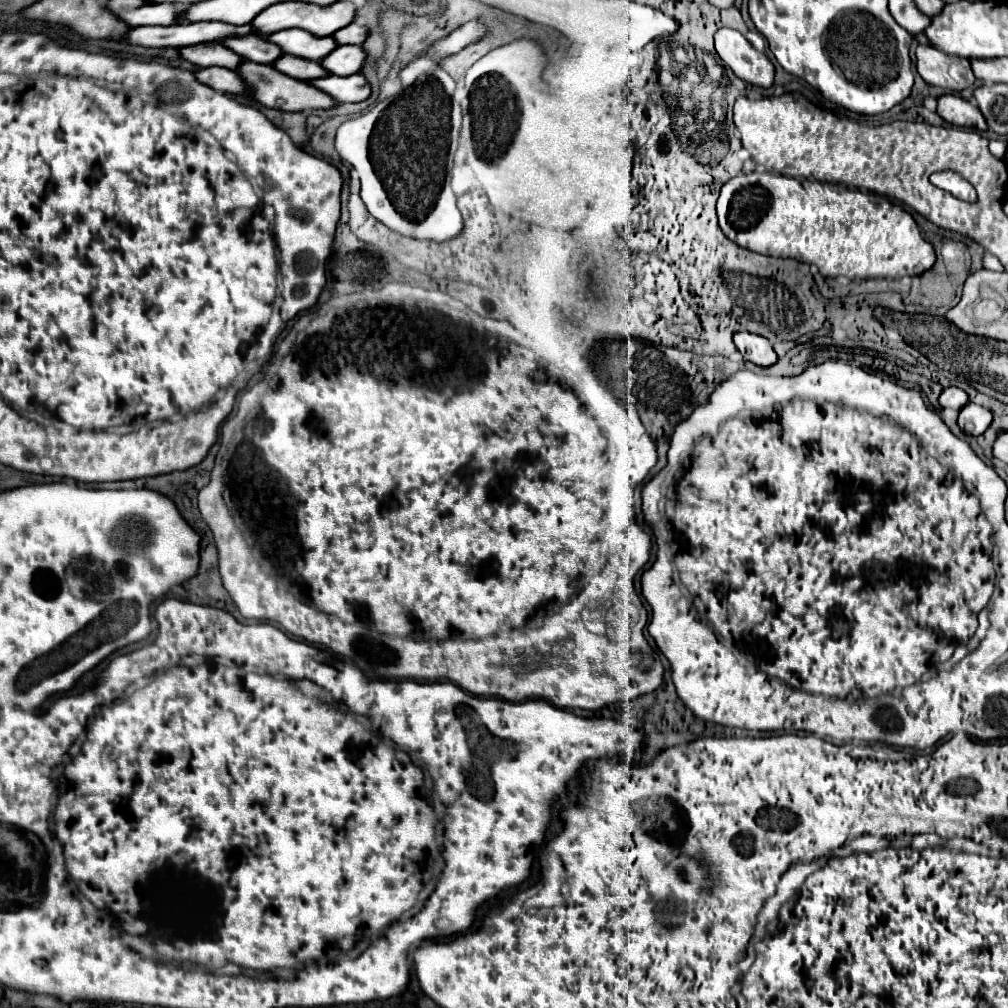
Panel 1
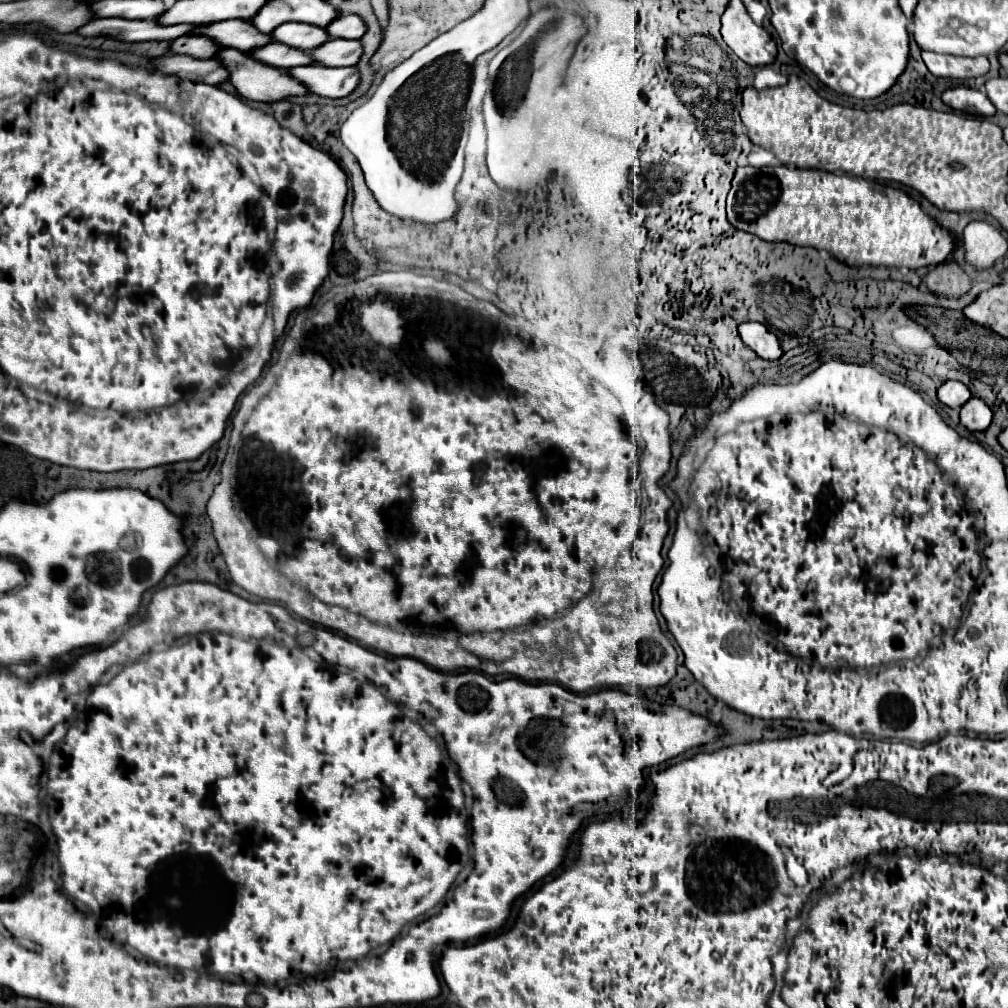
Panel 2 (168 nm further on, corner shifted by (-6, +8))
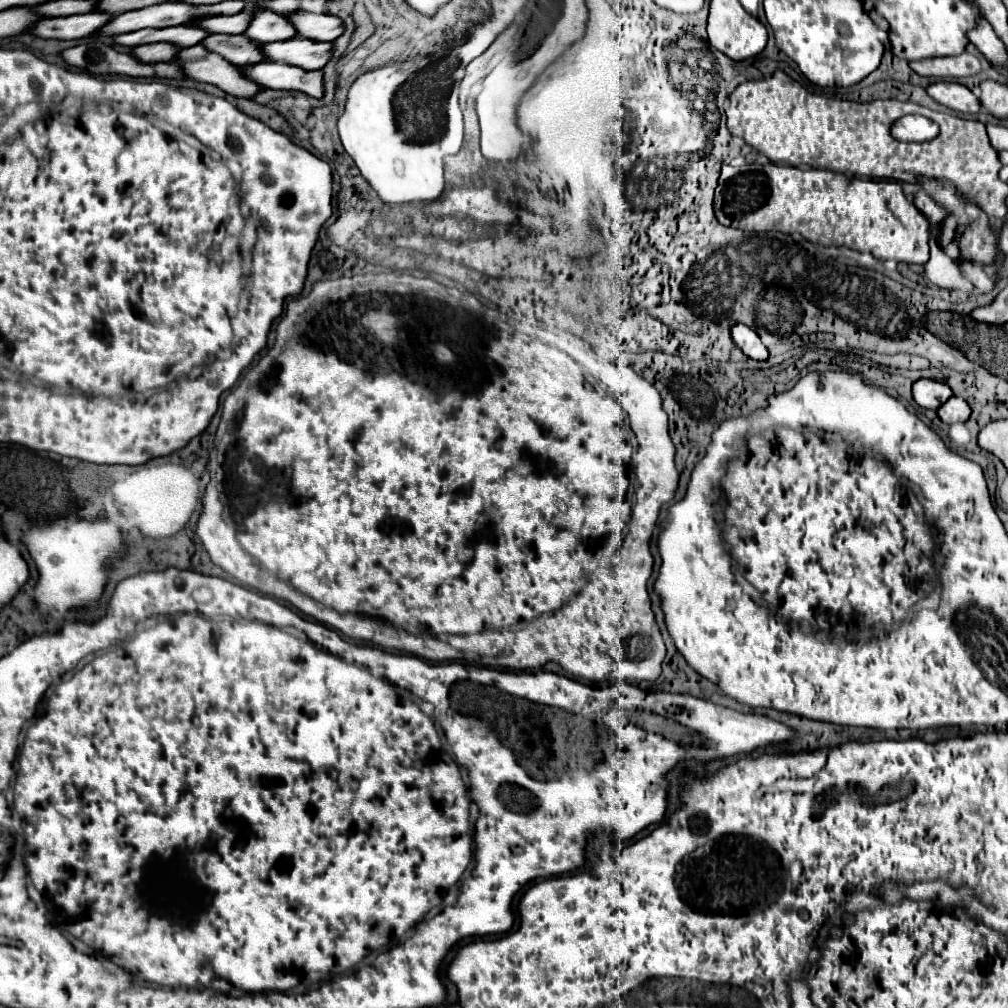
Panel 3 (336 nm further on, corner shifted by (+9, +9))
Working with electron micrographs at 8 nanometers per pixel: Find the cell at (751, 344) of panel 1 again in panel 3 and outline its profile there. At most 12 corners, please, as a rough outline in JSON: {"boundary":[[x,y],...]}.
{"boundary":[[733,325],[731,337],[747,357],[767,361],[769,351],[751,327]]}

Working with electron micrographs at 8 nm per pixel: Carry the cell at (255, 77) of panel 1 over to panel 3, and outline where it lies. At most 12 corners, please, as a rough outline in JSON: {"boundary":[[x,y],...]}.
{"boundary":[[205,45],[179,49],[175,63],[187,77],[233,97],[263,87]]}

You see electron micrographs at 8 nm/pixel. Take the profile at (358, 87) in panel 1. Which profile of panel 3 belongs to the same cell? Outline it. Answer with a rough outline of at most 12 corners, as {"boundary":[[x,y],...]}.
{"boundary":[[261,61],[243,73],[265,89],[323,97],[323,71]]}

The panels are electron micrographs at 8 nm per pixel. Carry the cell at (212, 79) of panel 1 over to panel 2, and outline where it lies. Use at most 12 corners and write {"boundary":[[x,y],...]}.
{"boundary":[[162,56],[152,64],[182,80],[220,84],[228,72],[216,58]]}

